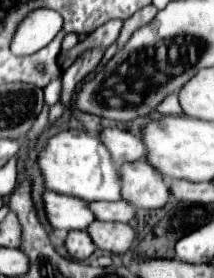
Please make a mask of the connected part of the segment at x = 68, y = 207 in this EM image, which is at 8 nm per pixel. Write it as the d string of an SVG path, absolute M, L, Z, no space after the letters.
M47 190L43 194L45 212L55 230L87 230L95 222L95 214L89 208L89 202L65 194Z

